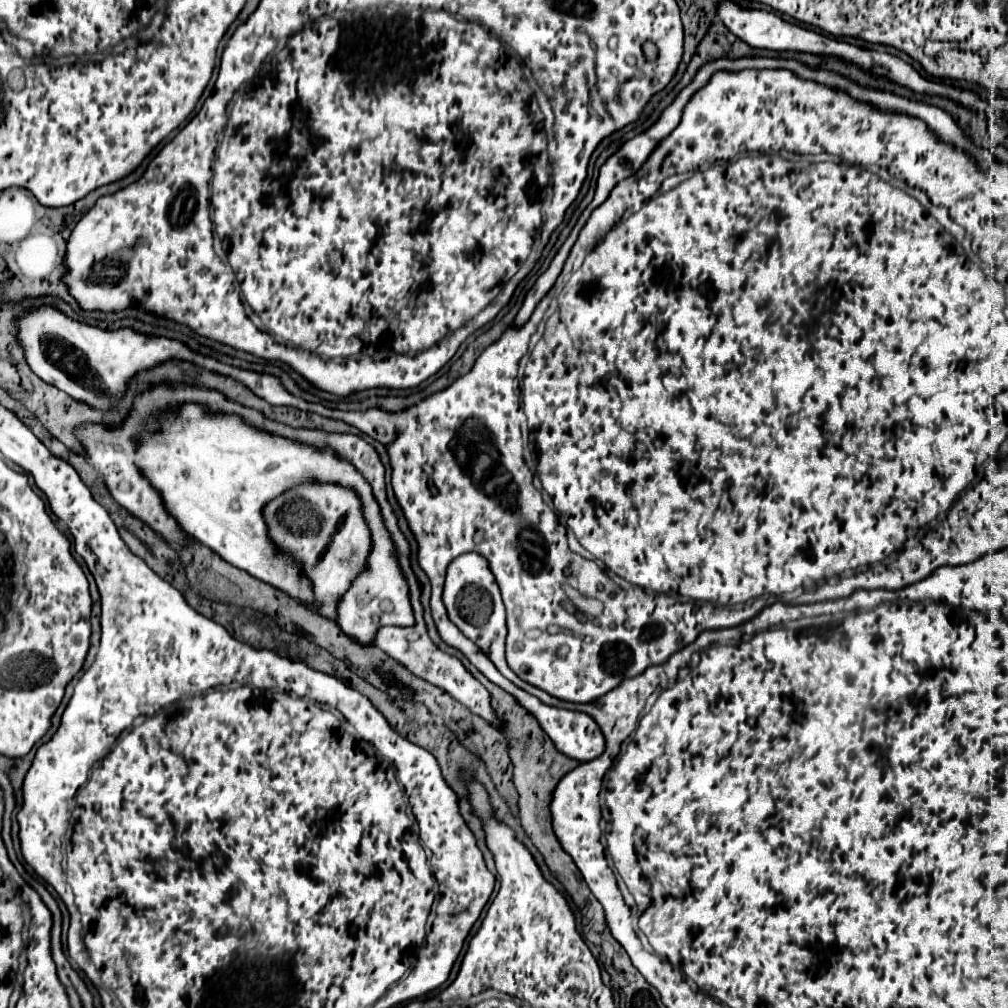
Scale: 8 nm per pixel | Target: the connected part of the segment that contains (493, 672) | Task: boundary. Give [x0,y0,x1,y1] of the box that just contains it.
[475,649,605,761]

